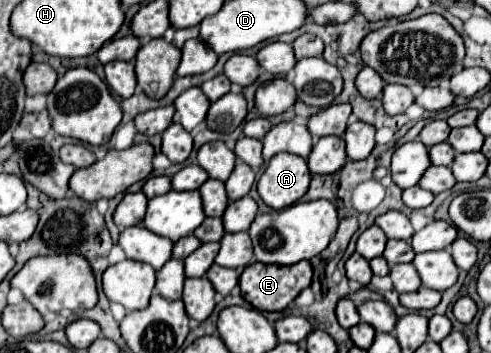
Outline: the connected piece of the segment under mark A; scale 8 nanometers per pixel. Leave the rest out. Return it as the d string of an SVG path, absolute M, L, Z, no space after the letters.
M283 153L267 163L257 183L257 191L271 209L285 209L307 193L309 181L311 171L307 169L307 161L299 155Z

